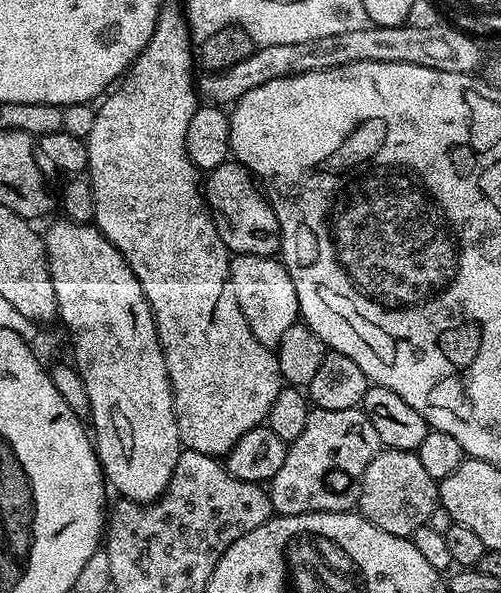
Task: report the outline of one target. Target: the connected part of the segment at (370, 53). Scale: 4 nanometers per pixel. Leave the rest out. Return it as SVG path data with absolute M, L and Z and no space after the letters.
M437 23L431 28L369 25L354 32L327 36L326 39L307 40L300 44L261 46L239 64L221 71L206 71L198 77L198 93L210 103L229 106L236 103L252 87L259 87L267 80L301 75L308 71L330 70L351 63L409 63L420 67L435 68L456 74L474 73L484 63L485 55L478 41L449 24Z

